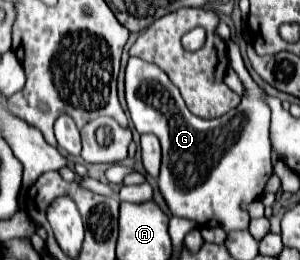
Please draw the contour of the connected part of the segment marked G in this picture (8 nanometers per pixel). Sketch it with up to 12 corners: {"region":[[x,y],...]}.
{"region":[[235,42],[247,96],[221,118],[127,62],[135,130],[161,142],[171,214],[245,230],[273,170],[271,110]]}

